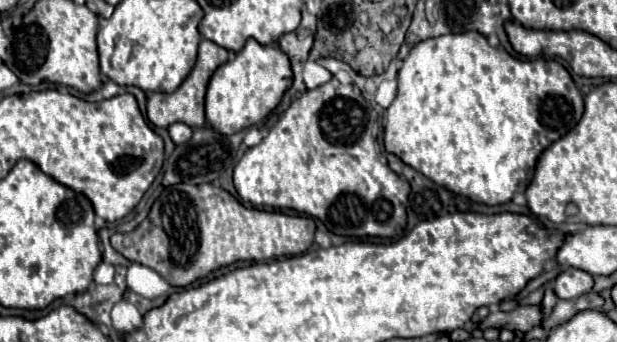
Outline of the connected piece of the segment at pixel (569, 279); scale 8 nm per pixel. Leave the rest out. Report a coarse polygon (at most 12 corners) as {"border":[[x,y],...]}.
{"border":[[581,269],[555,277],[559,299],[577,299],[591,291],[593,277]]}

